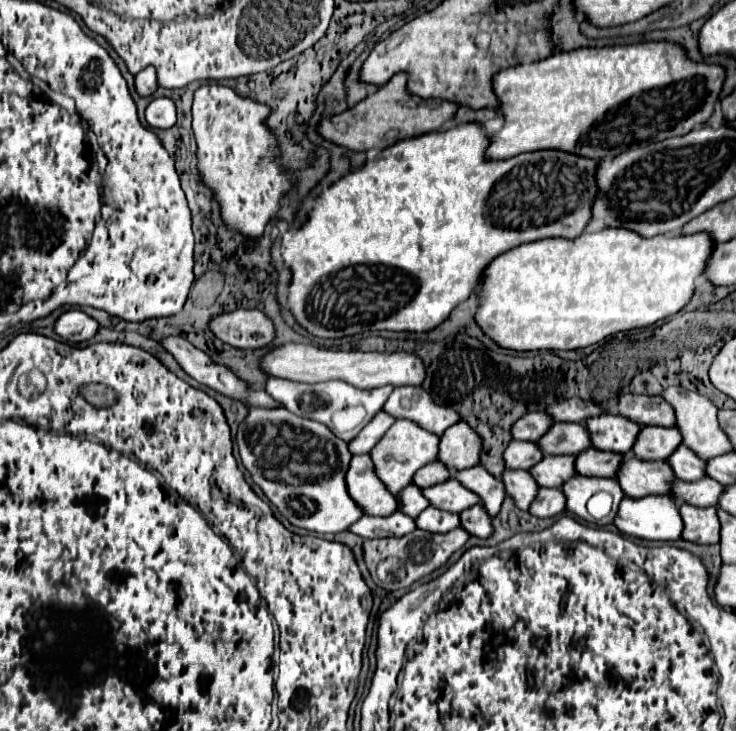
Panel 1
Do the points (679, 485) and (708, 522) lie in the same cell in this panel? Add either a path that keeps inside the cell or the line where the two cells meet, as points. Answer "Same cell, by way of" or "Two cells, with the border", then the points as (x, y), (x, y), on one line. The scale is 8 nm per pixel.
Two cells, with the border (679, 504), (688, 503), (692, 504), (692, 506), (695, 507), (718, 507)

